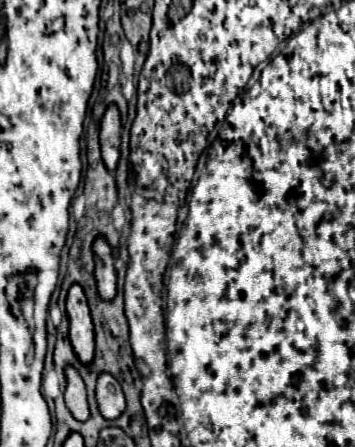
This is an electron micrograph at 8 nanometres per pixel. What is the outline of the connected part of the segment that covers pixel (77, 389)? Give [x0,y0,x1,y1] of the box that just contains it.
[65,366,89,420]

